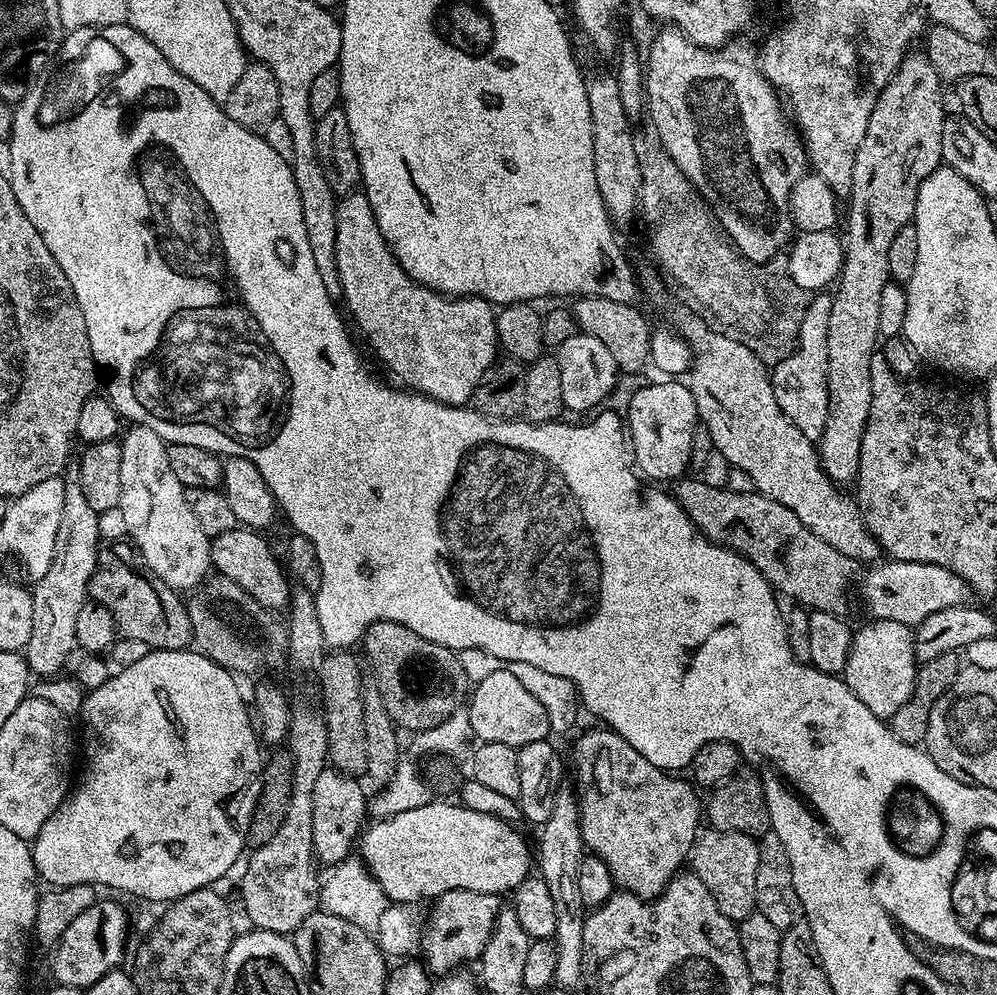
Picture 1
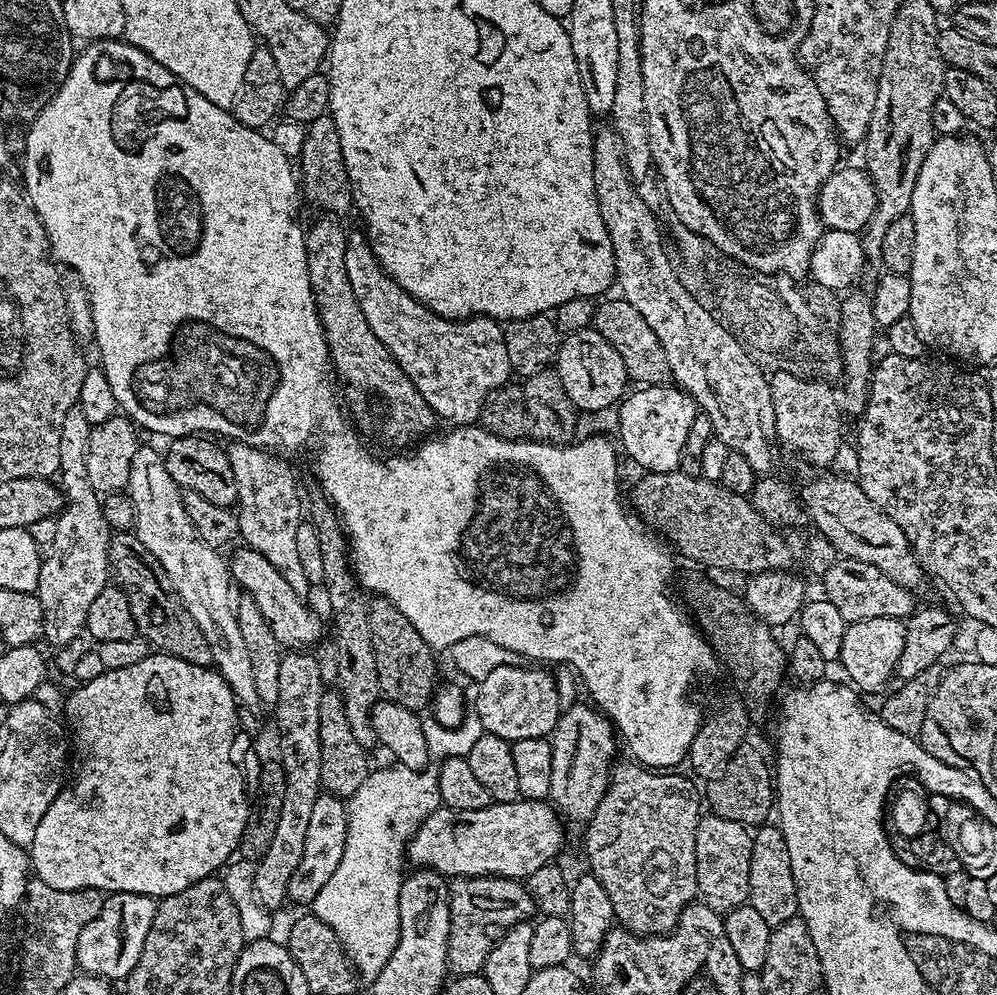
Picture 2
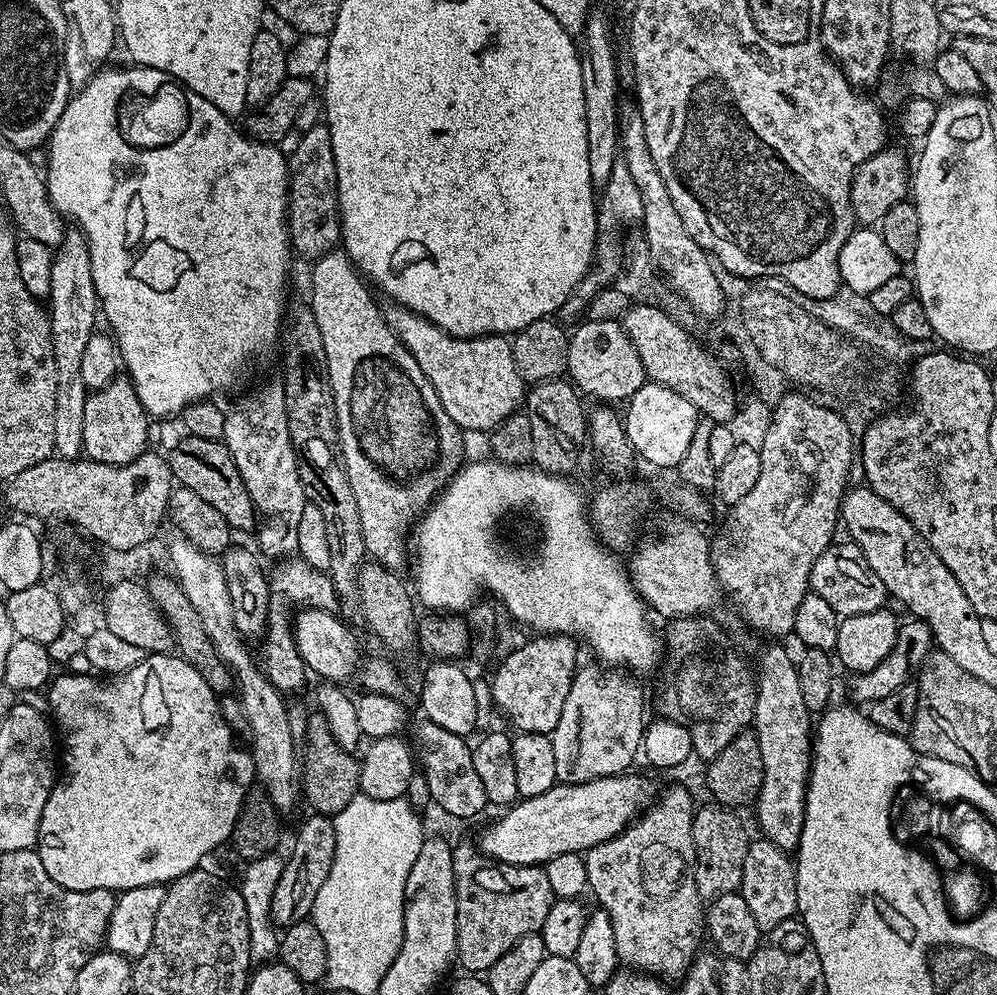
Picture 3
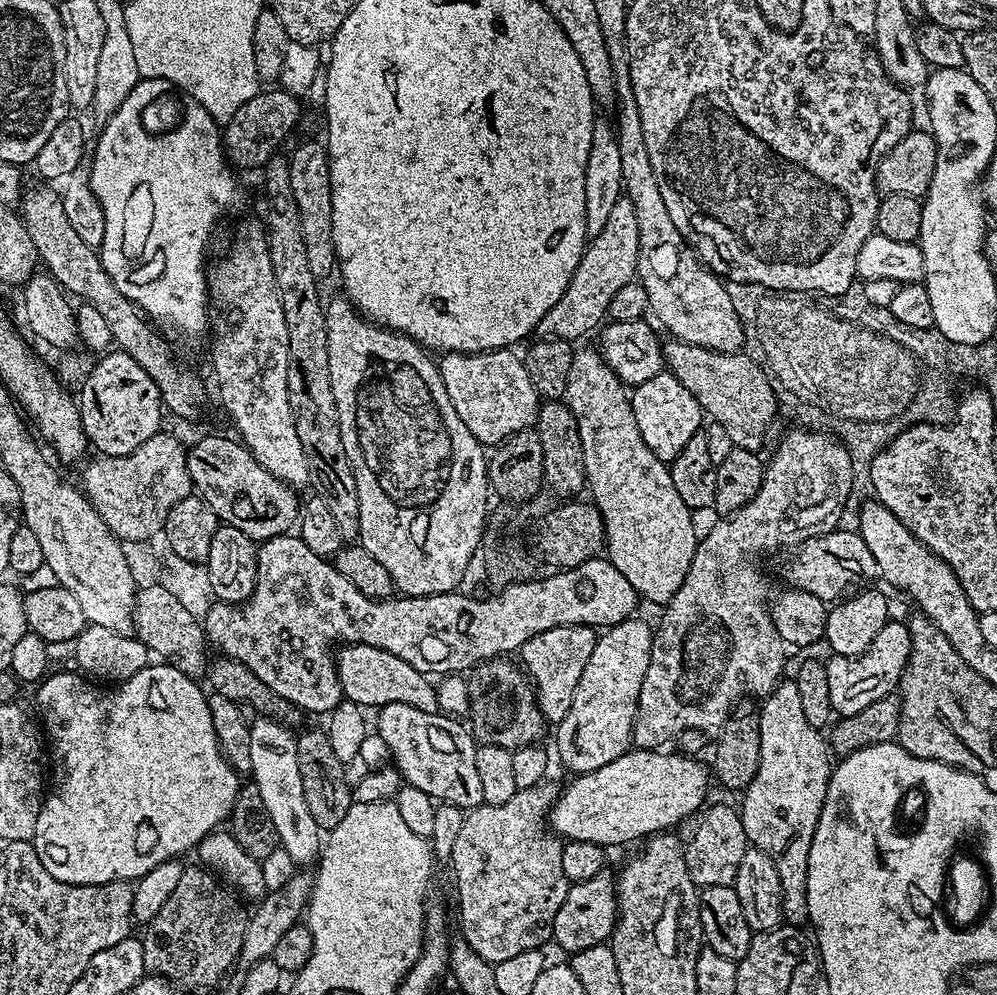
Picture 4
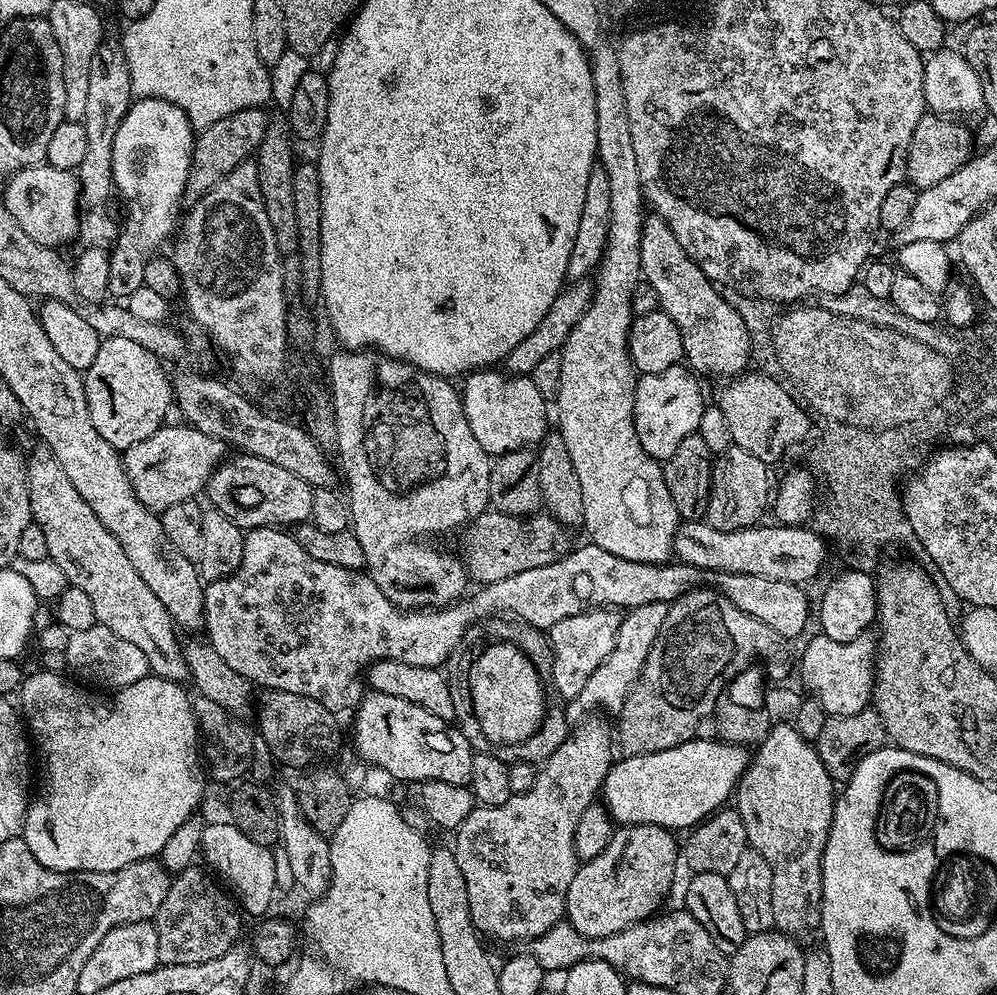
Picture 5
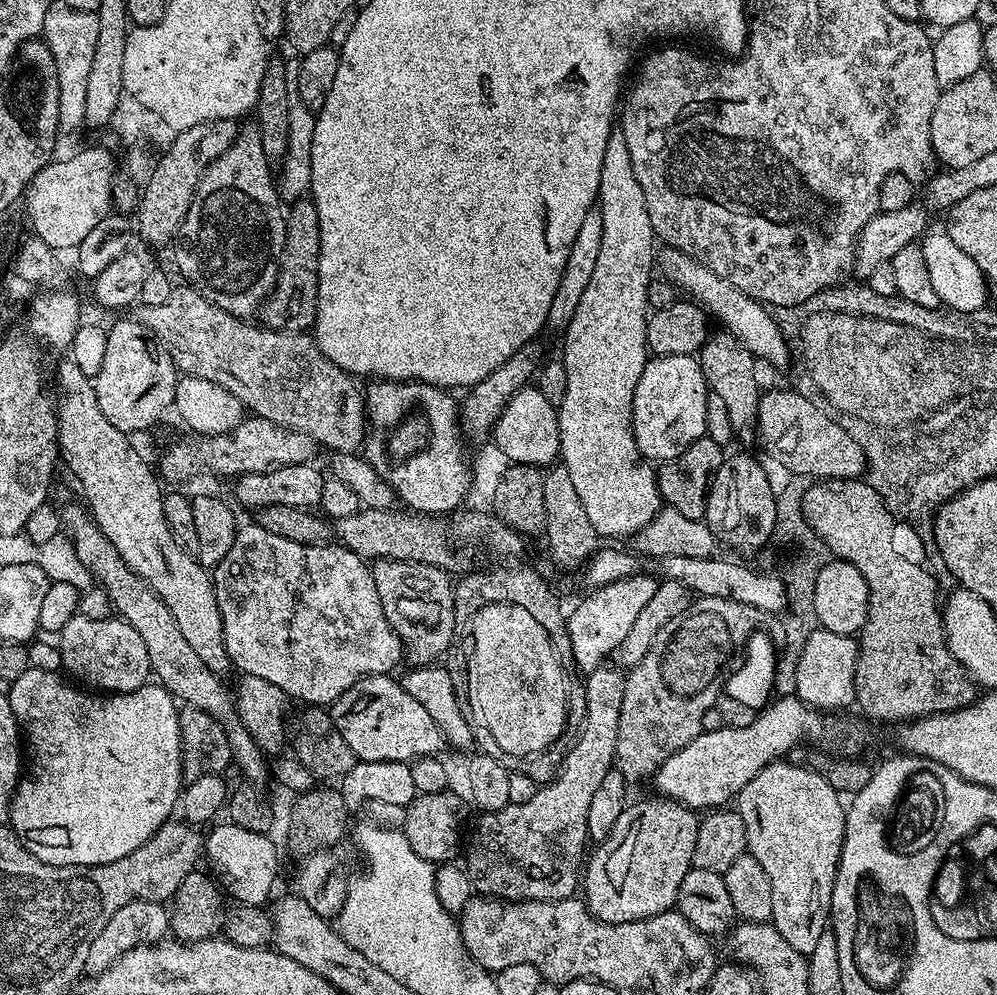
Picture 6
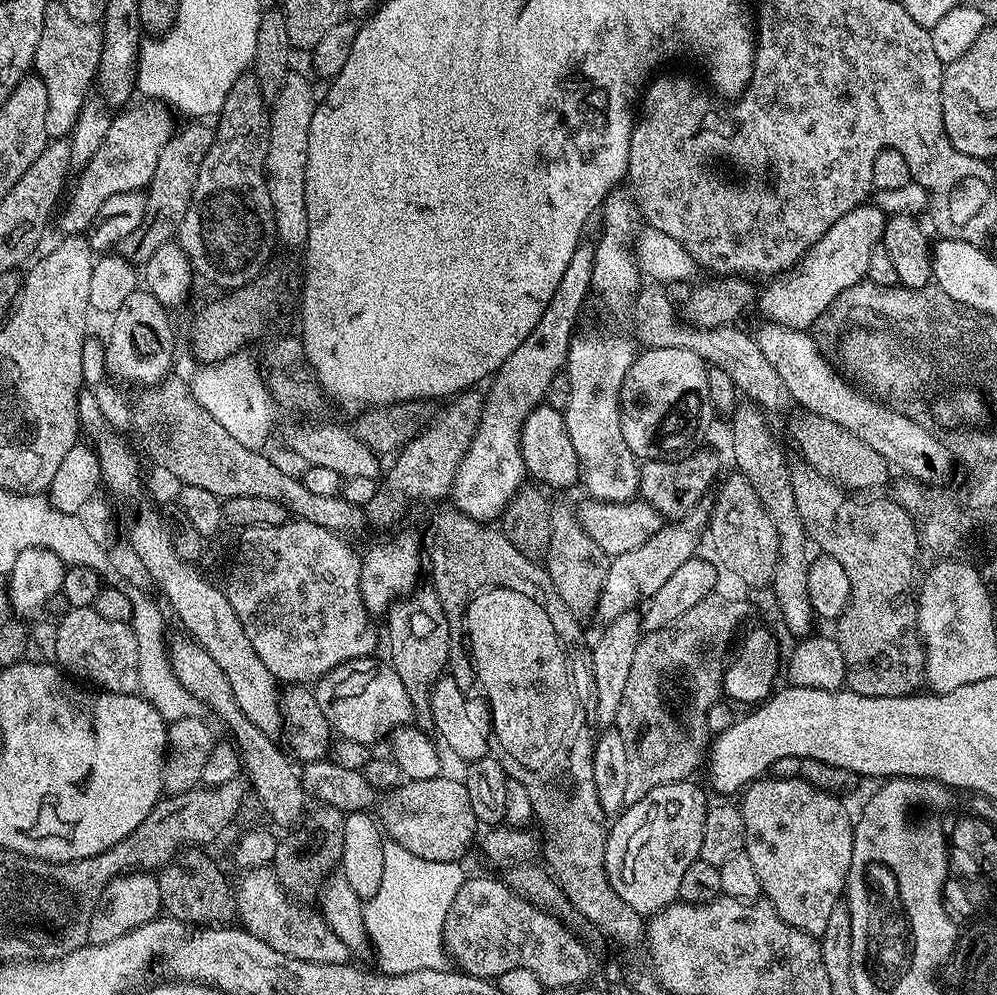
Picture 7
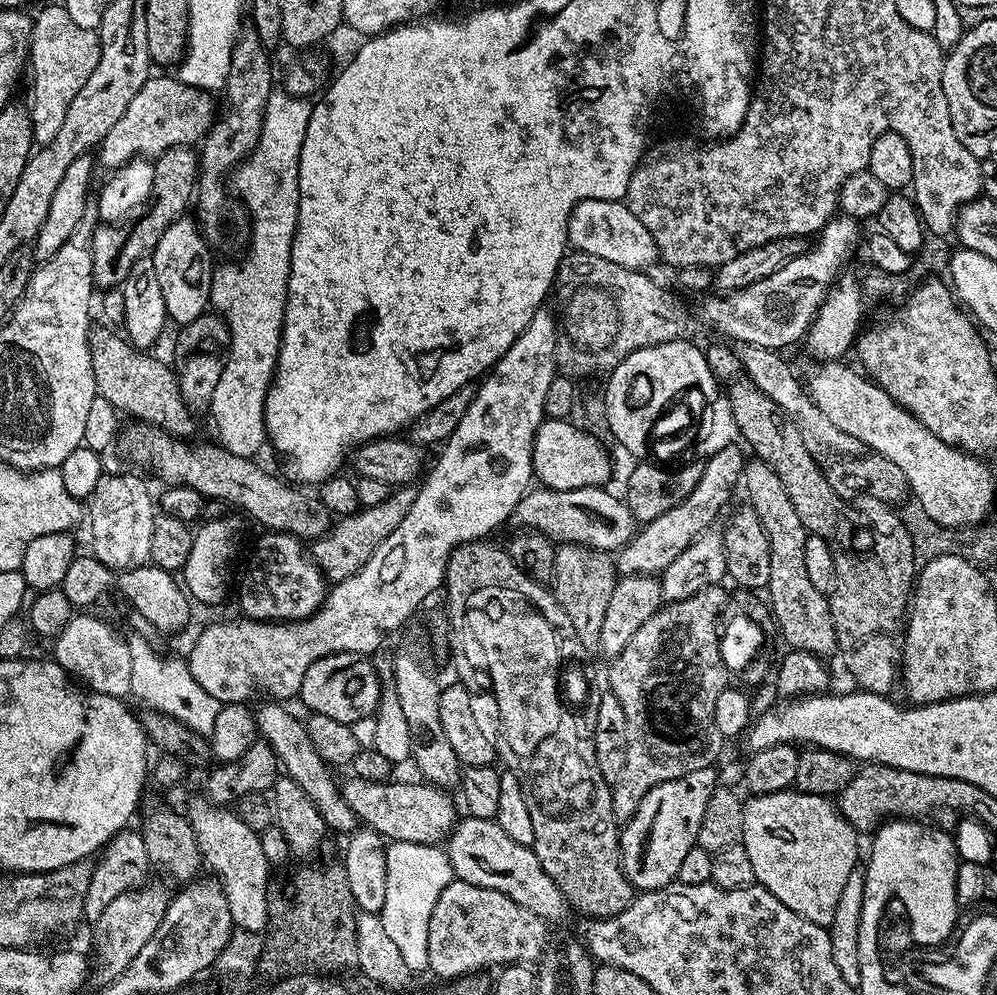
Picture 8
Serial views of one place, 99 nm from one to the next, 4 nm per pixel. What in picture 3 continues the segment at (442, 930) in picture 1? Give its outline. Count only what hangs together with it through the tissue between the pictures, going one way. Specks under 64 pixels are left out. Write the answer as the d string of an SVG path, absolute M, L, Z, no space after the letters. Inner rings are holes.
M475 843L456 844L452 849L454 882L457 890L457 950L459 963L464 963L463 971L468 974L484 974L518 938L539 932L554 897L550 890L550 878L546 878L543 867L534 864L501 864L490 856L485 856Z

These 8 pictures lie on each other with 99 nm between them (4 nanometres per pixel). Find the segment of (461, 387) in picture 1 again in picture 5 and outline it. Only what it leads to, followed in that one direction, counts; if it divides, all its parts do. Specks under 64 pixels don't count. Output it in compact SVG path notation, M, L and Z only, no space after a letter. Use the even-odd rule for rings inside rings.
M500 370L470 372L463 377L462 399L466 422L489 457L539 445L550 431L550 404L538 394L531 375L511 375Z

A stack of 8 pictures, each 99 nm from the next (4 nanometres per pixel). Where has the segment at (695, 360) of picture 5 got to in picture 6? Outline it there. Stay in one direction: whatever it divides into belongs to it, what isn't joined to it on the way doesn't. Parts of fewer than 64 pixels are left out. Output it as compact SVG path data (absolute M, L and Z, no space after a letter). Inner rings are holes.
M727 334L709 335L704 347L698 352L700 369L709 389L723 399L730 414L730 422L733 424L738 436L744 440L753 439L753 429L756 428L756 415L760 405L762 387L756 381L757 357L747 352L733 336Z

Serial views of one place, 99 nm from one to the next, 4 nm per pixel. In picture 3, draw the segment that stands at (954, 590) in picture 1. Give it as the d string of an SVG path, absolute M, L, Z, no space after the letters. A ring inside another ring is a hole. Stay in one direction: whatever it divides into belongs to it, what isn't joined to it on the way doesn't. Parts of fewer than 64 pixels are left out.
M851 542L843 543L829 544L828 549L814 562L808 579L811 591L826 598L826 602L830 602L832 609L841 618L854 614L870 614L874 610L885 607L889 594L882 578L878 578L878 574L870 570L858 545Z

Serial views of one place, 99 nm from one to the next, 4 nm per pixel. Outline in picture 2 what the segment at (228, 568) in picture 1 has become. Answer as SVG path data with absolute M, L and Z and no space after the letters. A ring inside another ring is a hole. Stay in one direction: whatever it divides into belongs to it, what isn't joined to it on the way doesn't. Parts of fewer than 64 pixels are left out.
M240 546L233 556L230 556L230 575L237 585L244 587L243 591L251 596L252 601L262 610L262 618L274 630L274 638L278 638L281 649L304 650L308 644L316 644L324 636L324 624L307 608L305 597L294 594L294 589L258 552L247 546Z

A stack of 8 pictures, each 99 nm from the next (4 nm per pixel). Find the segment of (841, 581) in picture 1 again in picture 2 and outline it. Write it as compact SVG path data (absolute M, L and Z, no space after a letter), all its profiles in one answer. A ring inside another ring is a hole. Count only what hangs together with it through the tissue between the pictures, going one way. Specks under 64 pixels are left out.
M677 470L675 472L644 472L643 475L641 475L641 480L632 488L632 500L630 496L630 504L636 515L639 516L653 532L663 536L665 541L667 541L679 555L681 552L682 555L689 556L690 559L697 560L700 564L709 564L710 567L721 568L724 572L744 572L743 574L755 574L757 572L786 572L795 569L795 564L803 562L804 555L808 552L808 544L798 533L792 532L796 530L785 530L783 527L772 524L764 516L764 513L753 506L751 499L749 499L748 496L734 494L734 490L726 490L726 486L707 480L707 478L701 474L694 474L694 476L691 476L690 473L684 471L685 470Z

